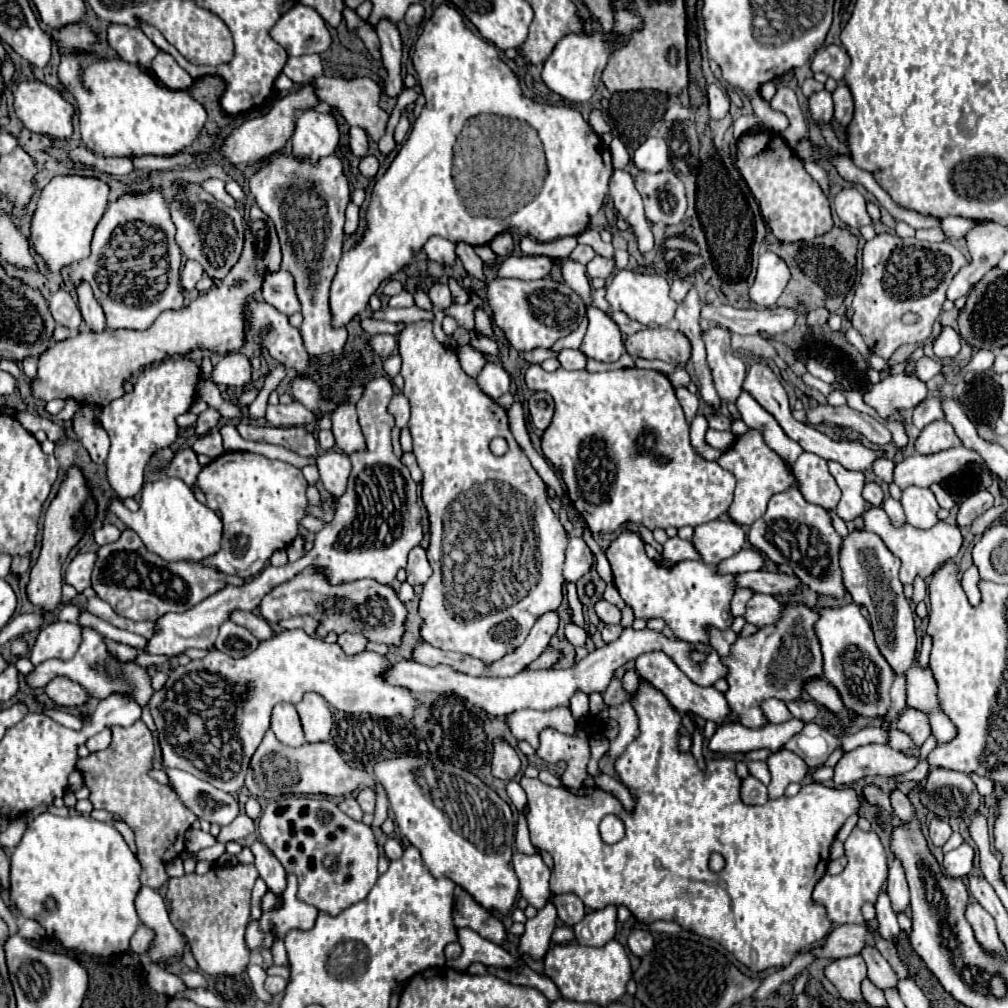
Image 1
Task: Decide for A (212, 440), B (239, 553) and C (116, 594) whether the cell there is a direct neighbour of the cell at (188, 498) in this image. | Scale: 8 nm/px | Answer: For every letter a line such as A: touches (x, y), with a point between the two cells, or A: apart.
A: apart
B: touches (222, 531)
C: touches (158, 554)

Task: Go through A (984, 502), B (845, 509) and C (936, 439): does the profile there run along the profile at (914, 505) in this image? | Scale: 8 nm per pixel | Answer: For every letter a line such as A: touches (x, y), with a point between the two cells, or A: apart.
A: apart
B: apart
C: apart

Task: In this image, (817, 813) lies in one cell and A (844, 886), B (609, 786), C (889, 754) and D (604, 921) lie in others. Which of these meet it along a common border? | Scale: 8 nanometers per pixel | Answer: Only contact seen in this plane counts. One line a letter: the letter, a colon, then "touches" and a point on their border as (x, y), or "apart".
A: touches (818, 904)
B: touches (617, 798)
C: touches (842, 785)
D: touches (605, 906)

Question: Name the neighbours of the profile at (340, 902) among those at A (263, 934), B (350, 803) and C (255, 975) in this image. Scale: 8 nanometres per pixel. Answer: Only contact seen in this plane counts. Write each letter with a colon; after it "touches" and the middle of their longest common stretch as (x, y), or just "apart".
A: touches (297, 893)
B: touches (345, 813)
C: apart

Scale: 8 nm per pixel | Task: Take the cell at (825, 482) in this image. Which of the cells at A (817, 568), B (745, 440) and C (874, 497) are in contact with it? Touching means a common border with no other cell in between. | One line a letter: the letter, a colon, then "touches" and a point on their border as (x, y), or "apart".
A: touches (811, 502)
B: touches (794, 475)
C: apart

